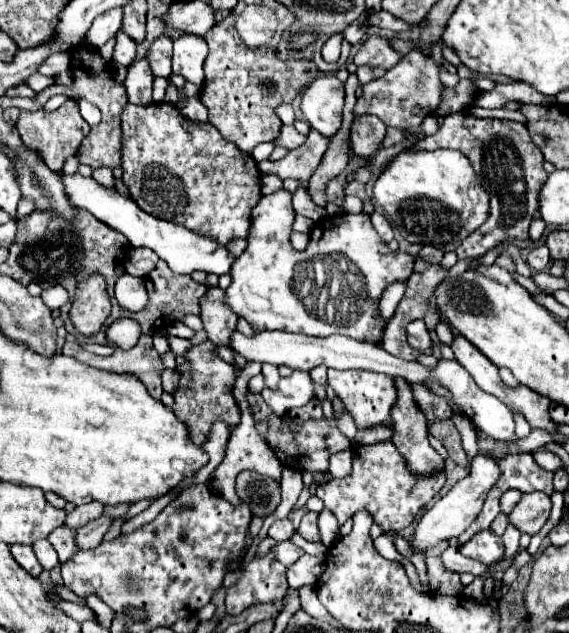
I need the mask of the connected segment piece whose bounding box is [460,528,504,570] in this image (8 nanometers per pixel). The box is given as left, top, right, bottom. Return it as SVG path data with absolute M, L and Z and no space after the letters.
M486 528L482 532L476 532L466 544L462 544L460 552L468 558L476 558L488 564L494 570L494 564L502 560L504 546L502 546L502 538L496 536L490 528Z

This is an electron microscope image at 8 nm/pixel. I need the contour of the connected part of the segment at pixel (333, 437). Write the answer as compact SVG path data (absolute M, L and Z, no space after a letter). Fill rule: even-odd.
M248 392L248 402L252 406L252 412L254 412L256 420L270 420L268 444L278 454L278 458L280 458L280 462L284 466L290 466L290 468L296 468L296 470L308 470L308 472L316 472L316 470L326 472L330 454L336 454L340 450L350 450L352 448L352 440L348 440L336 428L334 418L330 422L322 418L322 420L310 420L310 422L304 422L304 424L296 424L290 416L272 414L272 410L264 404L262 396L252 396Z

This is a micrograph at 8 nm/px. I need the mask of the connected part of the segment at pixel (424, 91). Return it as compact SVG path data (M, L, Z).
M412 50L400 58L400 62L390 68L382 78L368 82L362 86L362 96L354 106L354 114L374 114L386 126L412 130L422 124L428 114L434 114L438 102L442 98L442 82L440 82L440 66L420 50Z

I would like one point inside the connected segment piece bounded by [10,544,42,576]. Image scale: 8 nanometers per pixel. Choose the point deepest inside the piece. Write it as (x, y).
(24, 555)

